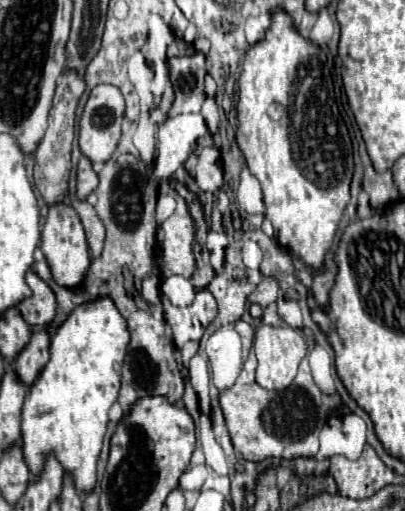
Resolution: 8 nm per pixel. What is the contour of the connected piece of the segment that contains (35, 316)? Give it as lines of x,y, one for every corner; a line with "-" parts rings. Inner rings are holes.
27,271
25,275
29,289
33,291
31,297
23,299
17,307
23,315
23,319
31,325
31,327
39,327
39,325
49,325
55,317
55,309
57,309
57,301
55,295
51,291
51,287
33,271

